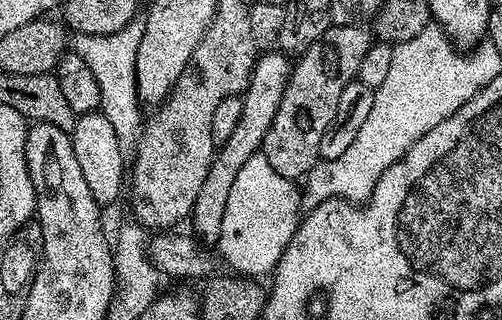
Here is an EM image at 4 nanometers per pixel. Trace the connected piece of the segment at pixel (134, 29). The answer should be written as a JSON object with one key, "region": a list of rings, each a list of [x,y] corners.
{"region":[[[134,18],[120,30],[101,34],[79,33],[72,42],[73,53],[86,62],[98,82],[101,100],[100,112],[107,118],[116,132],[120,152],[126,160],[135,157],[137,144],[143,133],[142,111],[136,88],[136,68],[138,47],[145,34],[143,19]]]}

